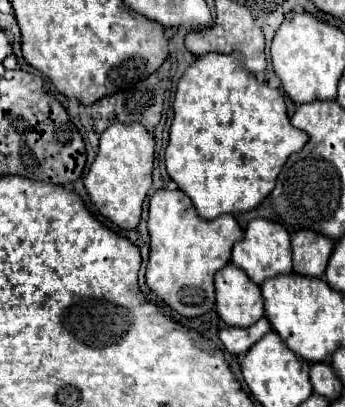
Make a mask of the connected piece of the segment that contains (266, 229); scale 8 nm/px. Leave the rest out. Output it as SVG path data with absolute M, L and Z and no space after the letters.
M267 218L251 220L243 240L235 242L233 246L231 262L243 268L255 284L261 284L265 278L273 278L277 274L289 274L291 272L291 236L287 228L281 222L267 220Z

